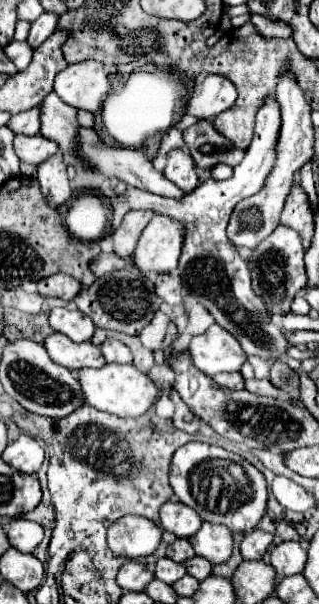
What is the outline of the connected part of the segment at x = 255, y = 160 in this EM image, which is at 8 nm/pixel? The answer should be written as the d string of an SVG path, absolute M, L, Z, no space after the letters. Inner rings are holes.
M269 97L267 103L257 113L253 141L251 141L243 161L235 166L233 177L227 181L207 179L205 183L201 183L193 193L189 193L181 201L159 197L159 195L153 195L153 193L147 193L141 189L133 189L133 187L129 187L123 195L117 195L111 189L109 179L105 179L103 185L97 189L99 195L105 195L111 201L113 229L117 229L121 225L125 213L131 209L153 211L157 215L167 213L171 219L175 219L183 225L185 241L183 241L181 259L179 259L179 273L183 279L183 287L187 291L191 291L203 303L203 307L215 317L215 321L223 329L233 333L233 337L241 343L241 347L247 355L259 355L263 359L283 357L289 343L283 337L281 329L271 323L261 299L253 293L249 269L247 269L245 261L241 259L241 255L237 253L235 245L227 239L225 227L227 227L229 217L233 213L233 207L241 199L255 195L263 187L269 171L273 169L279 127L281 127L281 111L279 111L277 99ZM233 289L235 289L235 293L233 293Z

